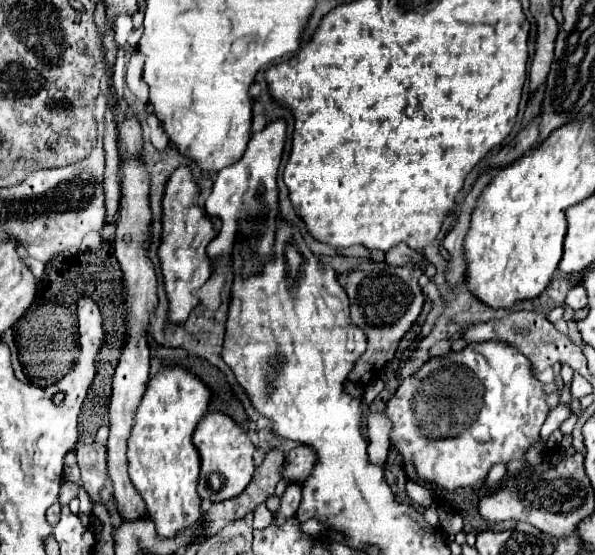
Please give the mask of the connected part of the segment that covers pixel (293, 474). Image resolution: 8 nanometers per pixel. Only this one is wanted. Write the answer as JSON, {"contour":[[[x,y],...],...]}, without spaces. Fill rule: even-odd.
{"contour":[[[298,445],[286,455],[286,465],[282,469],[282,479],[288,483],[304,483],[312,473],[316,463],[316,455],[310,447]]]}

